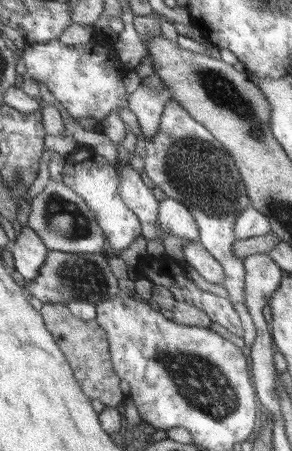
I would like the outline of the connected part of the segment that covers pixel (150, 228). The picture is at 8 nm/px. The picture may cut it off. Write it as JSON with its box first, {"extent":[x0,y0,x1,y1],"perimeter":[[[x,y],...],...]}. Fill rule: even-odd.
{"extent":[118,163,160,241],"perimeter":[[[118,163],[118,192],[127,207],[140,219],[141,235],[148,241],[155,239],[158,231],[155,223],[158,219],[160,201],[155,198],[153,190],[149,188],[140,173],[128,164]]]}

